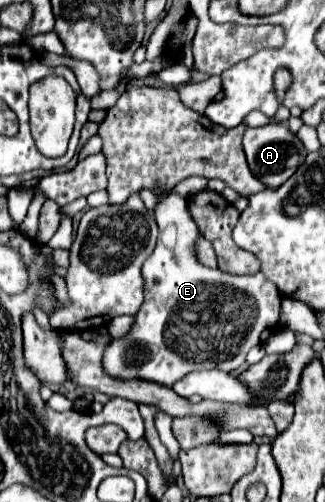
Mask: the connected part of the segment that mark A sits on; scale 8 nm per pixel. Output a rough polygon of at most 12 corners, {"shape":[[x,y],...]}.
{"shape":[[281,122],[243,134],[251,172],[281,186],[307,150]]}

